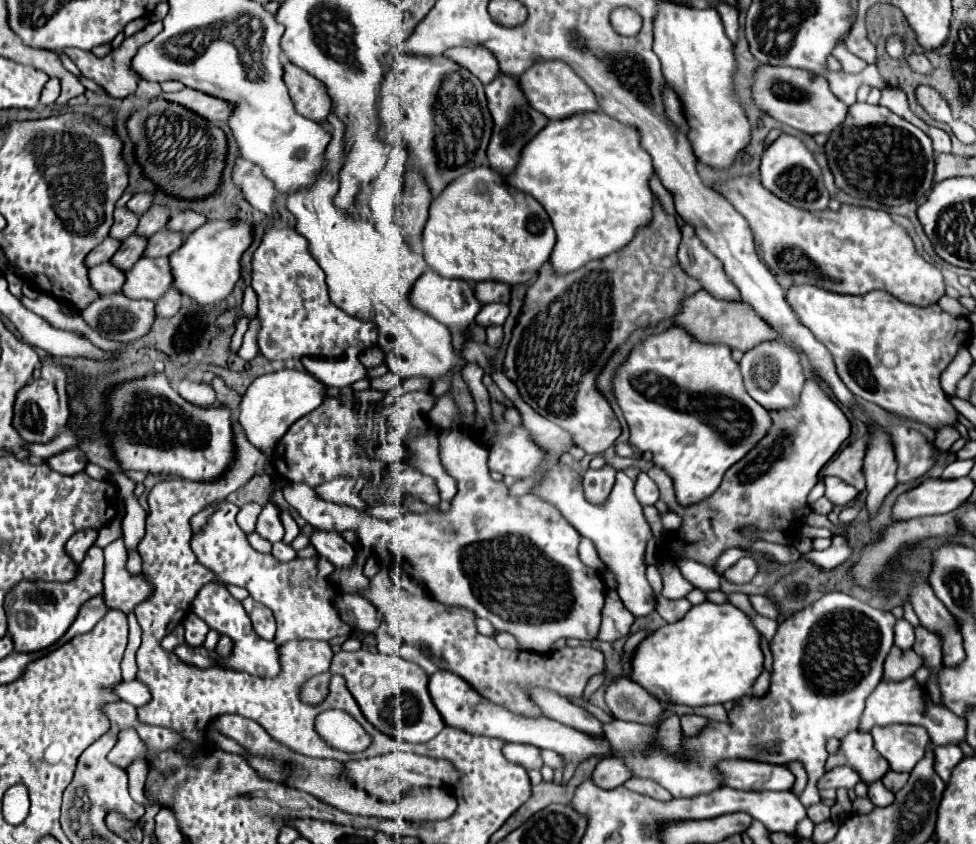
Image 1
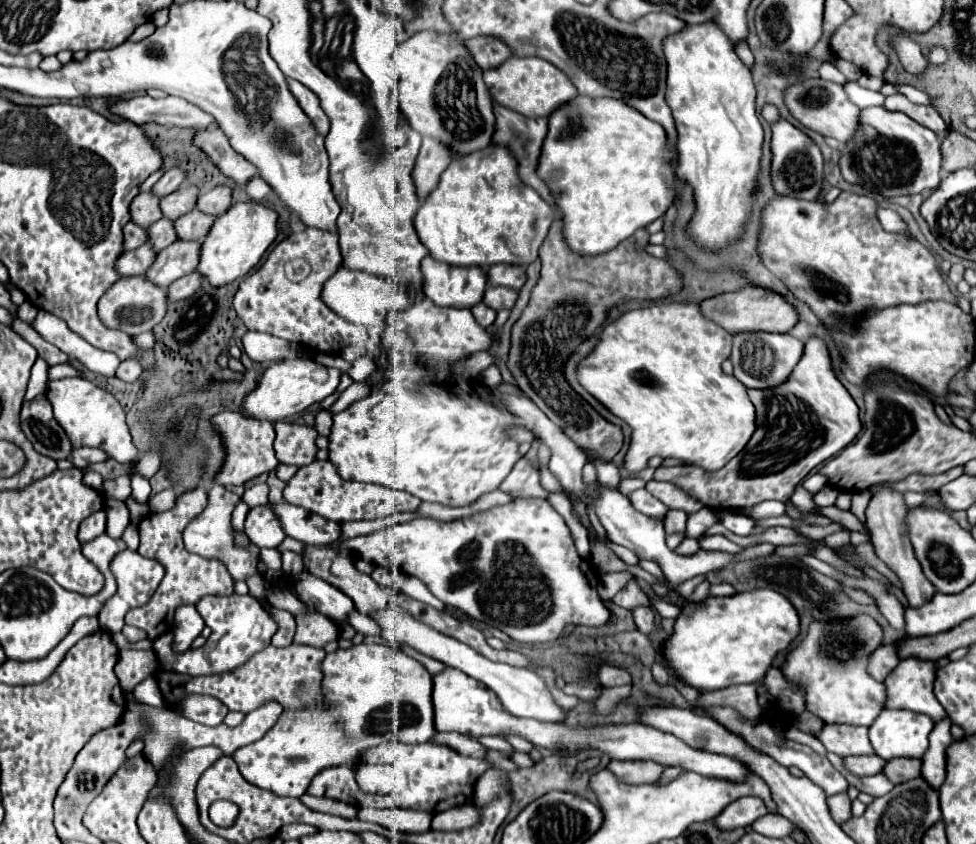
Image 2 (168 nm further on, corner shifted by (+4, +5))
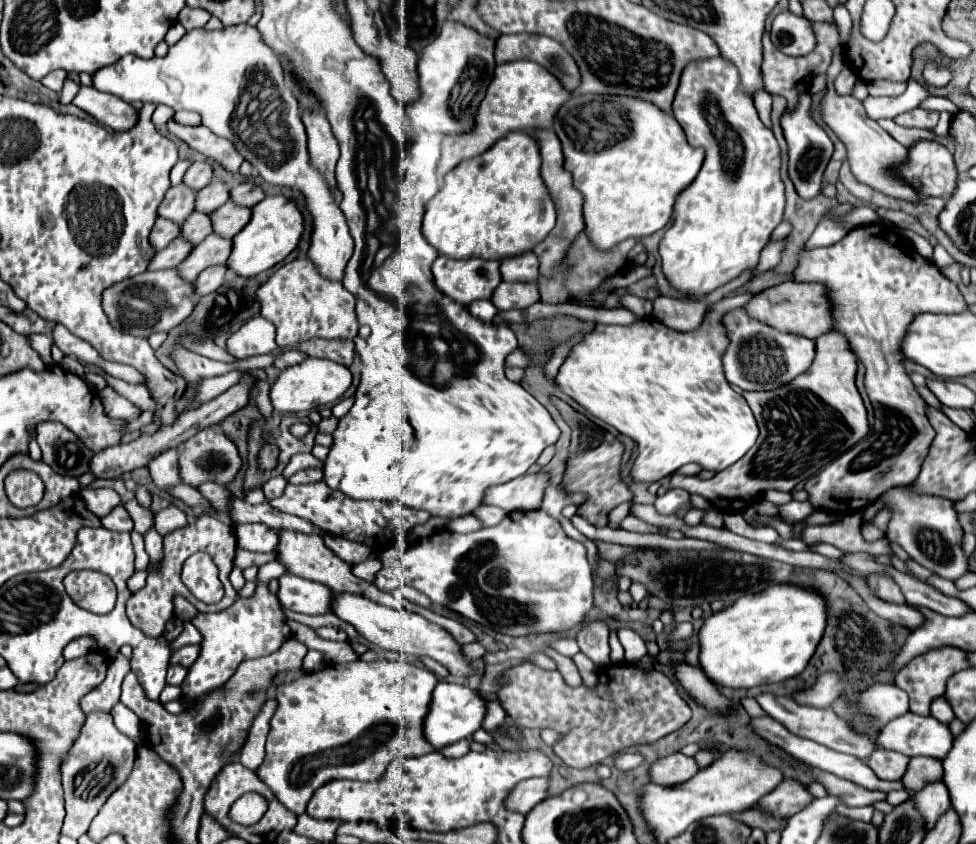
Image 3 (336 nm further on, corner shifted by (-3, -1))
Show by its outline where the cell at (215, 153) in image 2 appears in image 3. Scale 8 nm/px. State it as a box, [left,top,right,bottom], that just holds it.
[168,119,244,173]

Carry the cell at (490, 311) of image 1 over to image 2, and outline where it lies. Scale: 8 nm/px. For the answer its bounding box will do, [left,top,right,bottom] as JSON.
[483,285,519,311]

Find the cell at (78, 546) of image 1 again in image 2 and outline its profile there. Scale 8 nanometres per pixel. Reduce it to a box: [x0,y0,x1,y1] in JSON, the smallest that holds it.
[79,509,107,543]

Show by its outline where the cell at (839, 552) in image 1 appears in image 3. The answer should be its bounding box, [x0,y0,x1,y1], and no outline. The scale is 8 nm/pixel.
[764,489,792,505]

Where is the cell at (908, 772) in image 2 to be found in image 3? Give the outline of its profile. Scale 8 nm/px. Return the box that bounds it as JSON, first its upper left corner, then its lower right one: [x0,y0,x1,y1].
[900,757,942,791]

